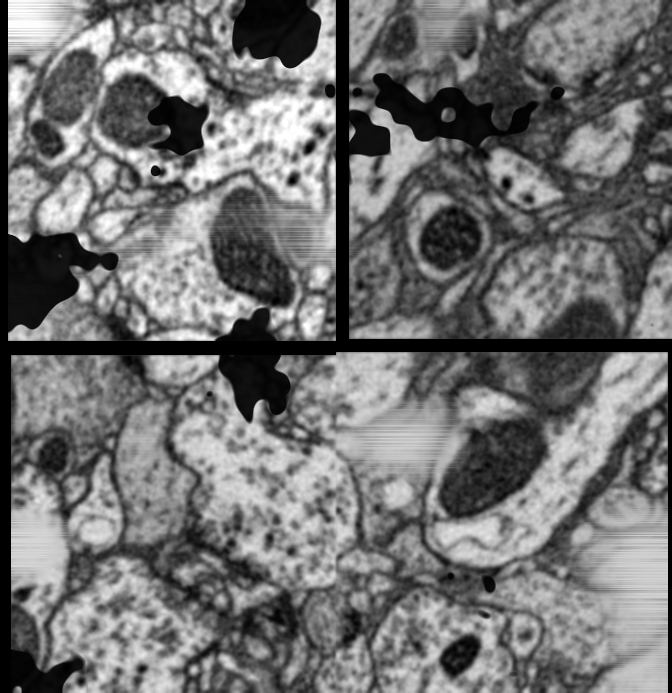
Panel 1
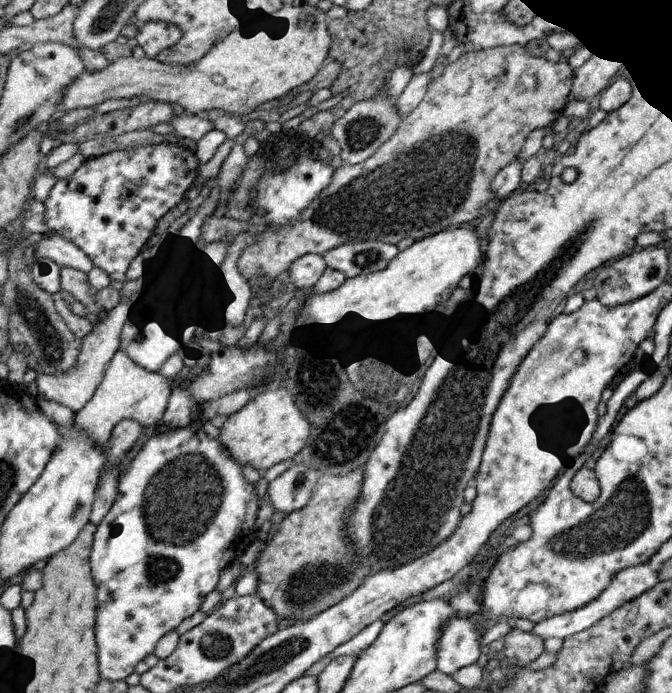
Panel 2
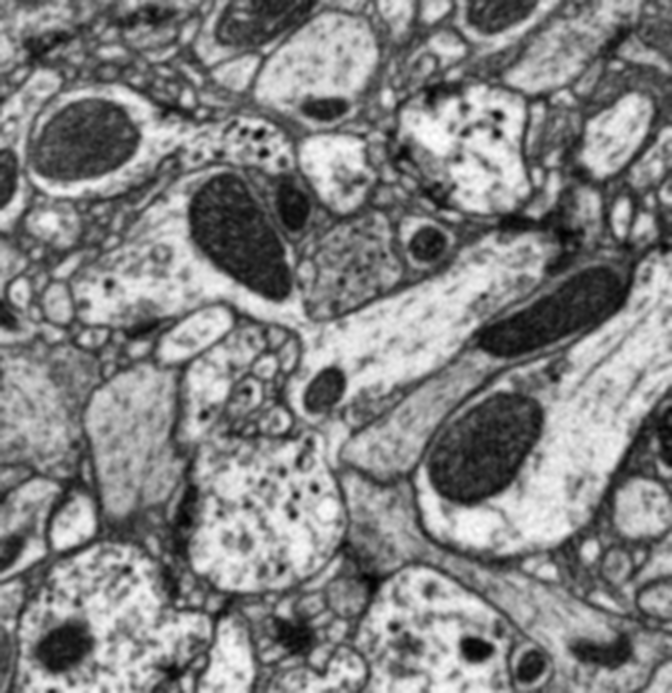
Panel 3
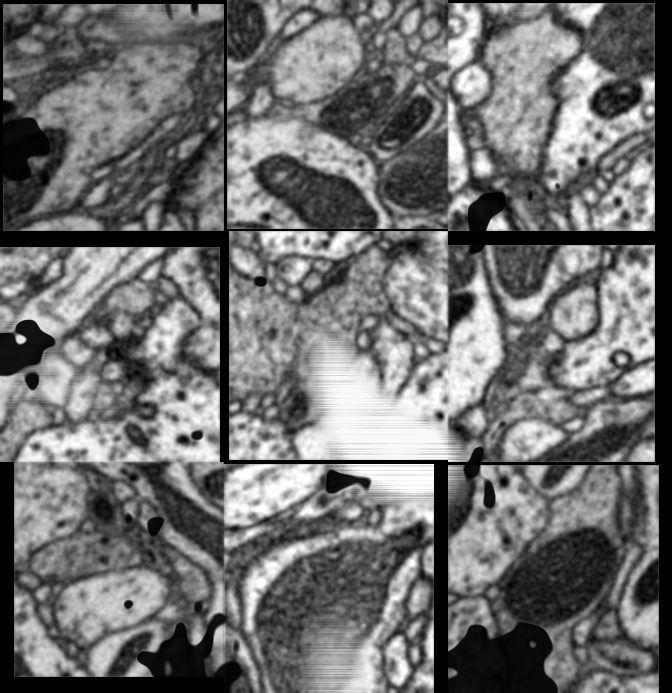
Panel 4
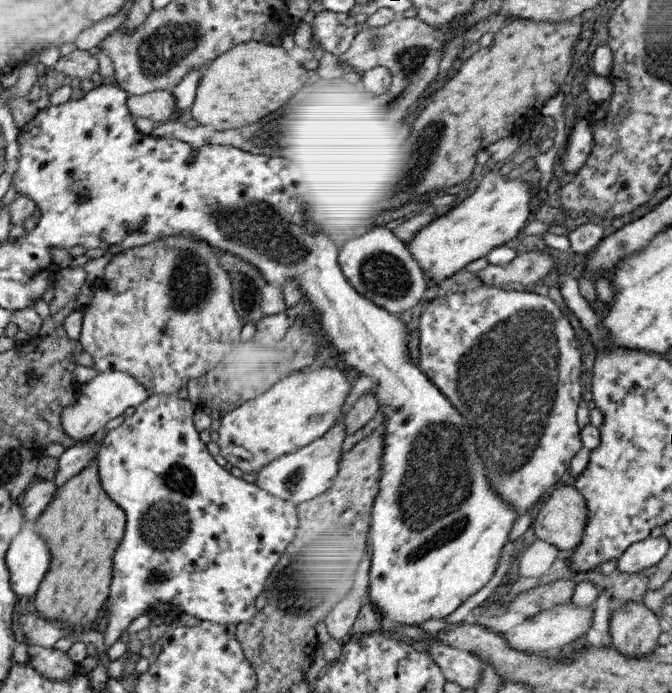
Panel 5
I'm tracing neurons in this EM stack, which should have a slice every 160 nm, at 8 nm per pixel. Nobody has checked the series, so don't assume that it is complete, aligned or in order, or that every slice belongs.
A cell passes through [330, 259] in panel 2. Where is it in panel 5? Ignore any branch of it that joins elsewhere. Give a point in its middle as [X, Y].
[380, 266]

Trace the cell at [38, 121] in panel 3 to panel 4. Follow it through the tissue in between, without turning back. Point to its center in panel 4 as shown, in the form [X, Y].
[316, 186]

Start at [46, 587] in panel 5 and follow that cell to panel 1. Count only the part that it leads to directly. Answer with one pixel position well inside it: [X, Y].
[154, 486]

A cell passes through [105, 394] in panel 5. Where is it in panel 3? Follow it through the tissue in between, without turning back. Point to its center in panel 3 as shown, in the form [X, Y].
[206, 327]

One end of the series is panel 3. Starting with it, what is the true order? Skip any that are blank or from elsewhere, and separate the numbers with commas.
3, 1, 5, 4, 2

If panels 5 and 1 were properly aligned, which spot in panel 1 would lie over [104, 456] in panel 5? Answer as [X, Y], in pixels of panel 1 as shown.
[159, 429]

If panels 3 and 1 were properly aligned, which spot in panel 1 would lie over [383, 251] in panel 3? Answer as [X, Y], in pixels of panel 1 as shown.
[394, 248]

